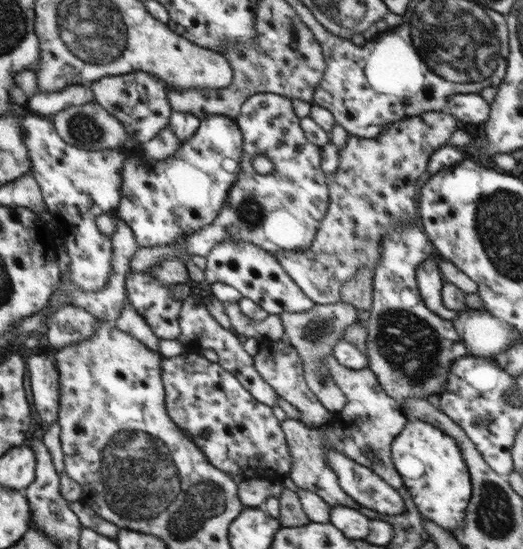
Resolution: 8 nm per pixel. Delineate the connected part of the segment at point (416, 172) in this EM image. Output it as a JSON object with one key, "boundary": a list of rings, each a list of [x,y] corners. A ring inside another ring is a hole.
{"boundary":[[[429,111],[393,121],[375,140],[348,136],[345,147],[339,151],[337,173],[326,178],[331,189],[331,205],[312,246],[298,253],[275,253],[287,275],[313,303],[334,304],[347,283],[362,281],[365,273],[375,270],[380,263],[381,243],[385,235],[419,217],[417,181],[427,169],[431,157],[427,151],[436,151],[437,147],[447,145],[447,139],[455,129],[455,116],[448,111]]]}

